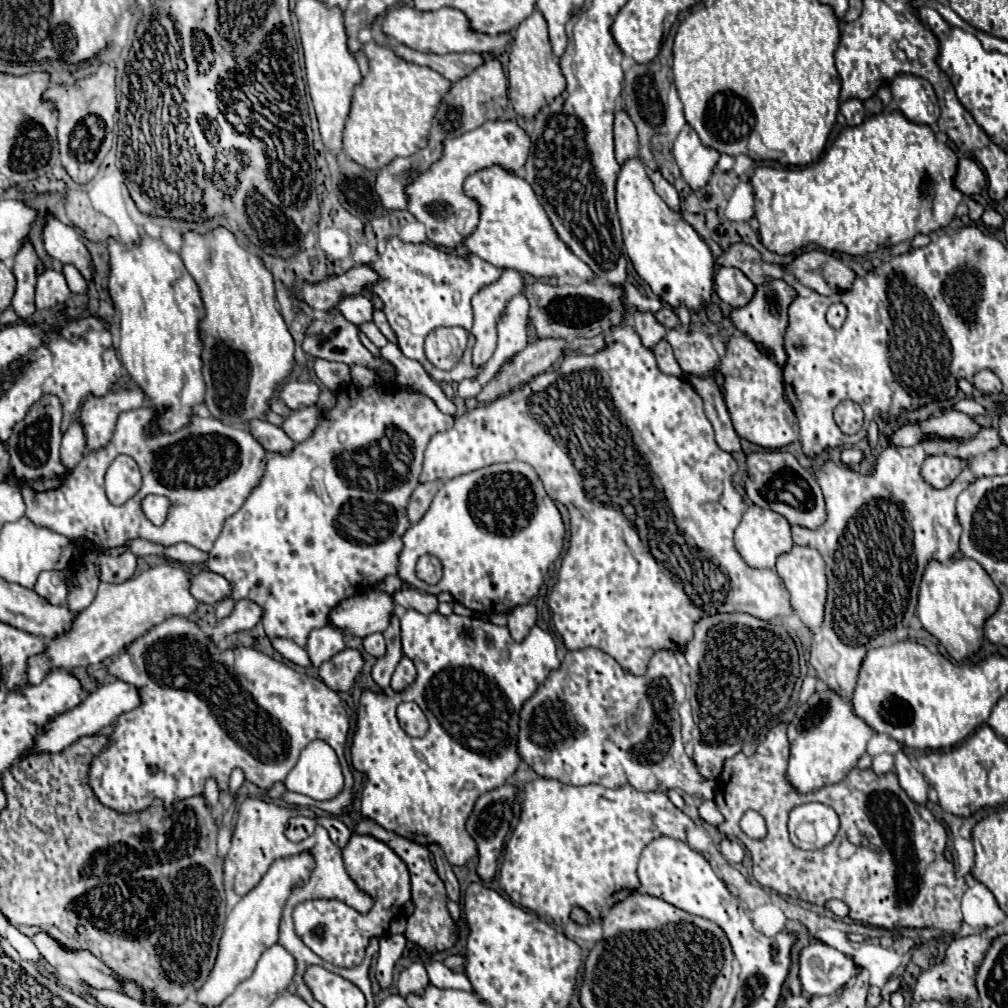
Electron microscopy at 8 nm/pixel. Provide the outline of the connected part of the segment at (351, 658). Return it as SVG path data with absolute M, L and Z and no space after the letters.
M342 650L330 660L324 662L318 670L322 682L334 690L334 692L348 692L354 684L354 678L358 676L358 672L362 670L362 656L358 654L358 650Z

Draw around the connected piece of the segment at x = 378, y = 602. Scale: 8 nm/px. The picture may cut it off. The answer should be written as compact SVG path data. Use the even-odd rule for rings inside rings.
M368 590L362 592L360 596L342 600L330 612L330 622L344 634L364 638L374 632L384 632L384 628L388 628L390 624L392 612L394 612L392 596Z

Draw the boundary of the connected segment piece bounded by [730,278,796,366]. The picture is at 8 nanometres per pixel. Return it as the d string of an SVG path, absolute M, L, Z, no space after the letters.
M768 278L760 286L756 286L756 292L746 306L732 308L730 312L730 320L736 326L736 330L740 330L746 338L750 338L760 348L774 354L774 360L778 366L784 366L788 360L784 350L784 334L788 328L788 308L794 302L794 298L796 298L796 290L786 280Z

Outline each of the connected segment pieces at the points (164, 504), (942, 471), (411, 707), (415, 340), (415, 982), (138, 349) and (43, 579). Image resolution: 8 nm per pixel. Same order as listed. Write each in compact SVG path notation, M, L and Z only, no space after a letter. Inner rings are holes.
M146 496L144 500L144 514L154 522L154 524L162 524L166 520L168 514L168 500L164 500L164 496Z
M932 454L924 460L922 464L922 478L936 490L942 490L950 486L960 472L968 466L966 460L958 456L948 456L948 454Z
M402 702L398 706L398 722L410 736L424 736L428 720L416 702Z
M388 238L384 252L376 256L370 264L378 274L378 280L372 284L374 294L384 302L384 312L388 324L398 336L398 346L404 356L418 360L434 382L462 382L464 378L472 378L484 370L484 366L474 366L472 362L472 346L476 344L472 330L474 310L472 296L480 292L484 286L494 284L502 276L502 268L496 268L474 254L456 254L444 252L434 244L406 244L400 238ZM440 326L460 326L468 330L468 348L460 362L452 370L436 368L424 354L424 340L430 330Z
M414 962L414 966L408 966L402 970L400 980L398 980L398 992L400 992L400 996L408 996L408 994L422 996L428 984L430 984L430 980L428 980L428 972L426 972L424 964Z
M140 234L132 244L124 244L118 238L108 238L110 252L110 296L114 308L120 312L120 354L122 364L134 382L146 392L148 400L156 408L168 408L160 416L160 428L174 432L184 424L190 424L192 406L204 400L204 380L202 380L202 344L198 338L198 322L204 316L204 306L200 298L198 284L192 280L190 272L184 268L180 254L172 252L162 238L152 238L150 234Z
M42 572L38 576L34 592L38 596L42 596L48 604L56 604L56 606L64 604L66 602L66 594L68 594L64 572ZM56 580L60 580L60 582L56 582Z

